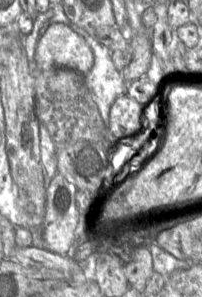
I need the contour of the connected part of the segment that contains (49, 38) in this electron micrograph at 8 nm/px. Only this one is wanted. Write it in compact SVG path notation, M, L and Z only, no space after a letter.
M56 23L39 38L34 60L40 70L64 67L85 75L94 64L94 55L83 37Z

